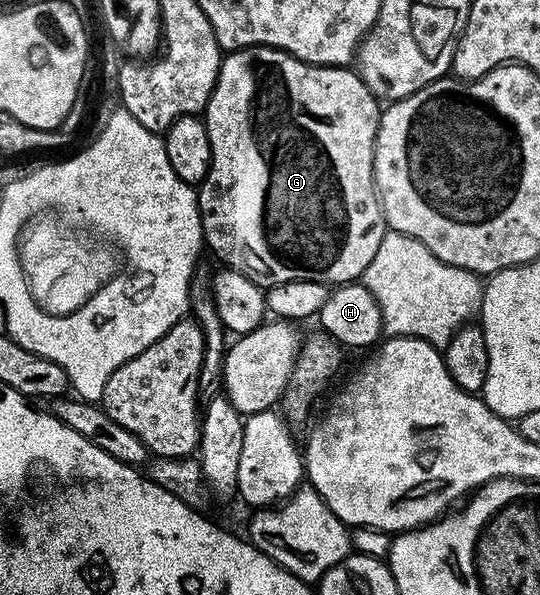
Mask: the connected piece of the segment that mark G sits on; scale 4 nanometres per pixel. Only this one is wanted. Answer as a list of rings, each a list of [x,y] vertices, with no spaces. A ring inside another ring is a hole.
[[[258,46],[230,51],[221,61],[214,92],[203,111],[213,159],[207,174],[209,196],[221,204],[221,212],[213,212],[213,216],[221,216],[221,220],[217,220],[217,228],[213,228],[213,241],[208,247],[217,251],[219,259],[225,260],[221,262],[262,286],[296,280],[310,280],[330,286],[354,283],[364,274],[367,266],[371,266],[371,258],[375,258],[375,250],[379,250],[379,242],[383,242],[387,231],[385,215],[381,213],[381,201],[377,198],[377,186],[373,182],[373,151],[382,111],[377,97],[352,67],[308,64],[278,48]]]

